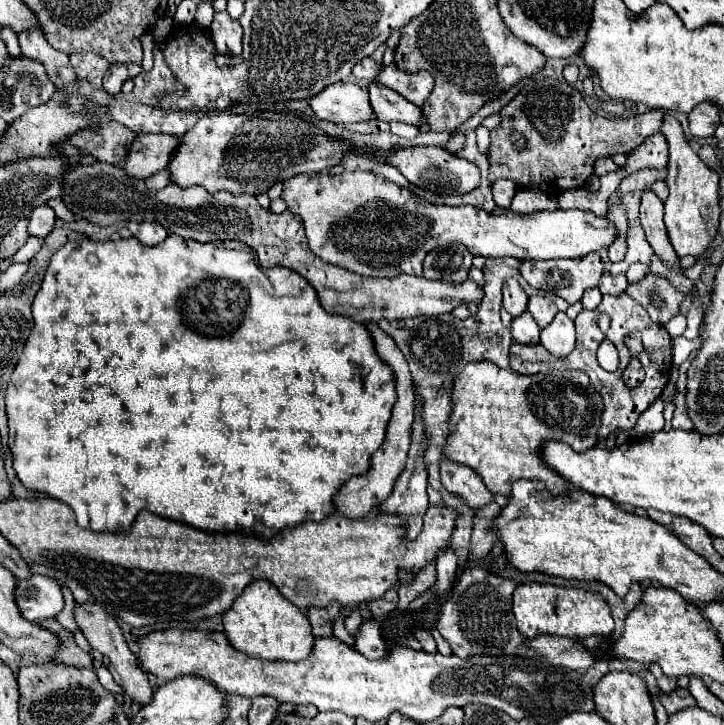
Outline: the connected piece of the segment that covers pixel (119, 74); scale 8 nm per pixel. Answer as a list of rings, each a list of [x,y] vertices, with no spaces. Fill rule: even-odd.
[[[113,65],[105,79],[103,79],[103,89],[109,93],[109,95],[117,95],[121,91],[121,85],[127,77],[135,77],[137,73],[141,73],[141,67],[139,65]]]

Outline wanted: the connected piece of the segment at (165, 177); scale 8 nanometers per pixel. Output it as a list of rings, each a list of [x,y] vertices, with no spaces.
[[[165,169],[165,171],[159,171],[159,173],[155,173],[155,175],[151,175],[151,177],[147,177],[147,179],[145,179],[147,187],[149,187],[149,189],[153,189],[153,191],[163,189],[169,181],[171,181],[171,177],[169,177],[167,169]]]

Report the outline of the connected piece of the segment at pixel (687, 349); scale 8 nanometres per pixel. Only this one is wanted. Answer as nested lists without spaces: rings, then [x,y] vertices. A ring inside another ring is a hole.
[[[701,333],[694,341],[684,341],[682,337],[674,338],[672,347],[673,363],[680,365],[688,358],[692,351],[699,349],[700,345]]]

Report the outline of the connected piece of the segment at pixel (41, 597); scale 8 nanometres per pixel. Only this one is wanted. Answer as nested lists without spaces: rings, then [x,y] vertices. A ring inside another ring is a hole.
[[[33,575],[27,581],[17,581],[15,601],[21,615],[33,623],[55,617],[63,609],[59,585],[45,575]]]

